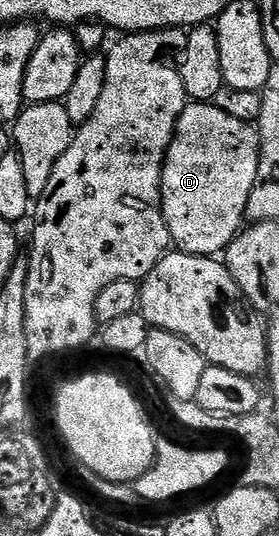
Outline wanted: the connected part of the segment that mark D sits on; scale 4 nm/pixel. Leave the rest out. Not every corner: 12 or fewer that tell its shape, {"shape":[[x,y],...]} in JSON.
{"shape":[[188,103],[163,163],[172,245],[226,253],[257,182],[259,133]]}

